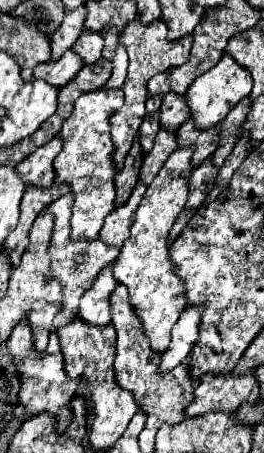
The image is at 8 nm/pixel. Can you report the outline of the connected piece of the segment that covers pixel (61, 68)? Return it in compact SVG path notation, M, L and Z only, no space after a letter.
M66 50L66 54L62 54L62 58L58 62L48 60L44 64L38 64L34 68L34 78L42 78L58 88L66 86L82 68L82 62L78 62L78 54L74 54L74 50Z

